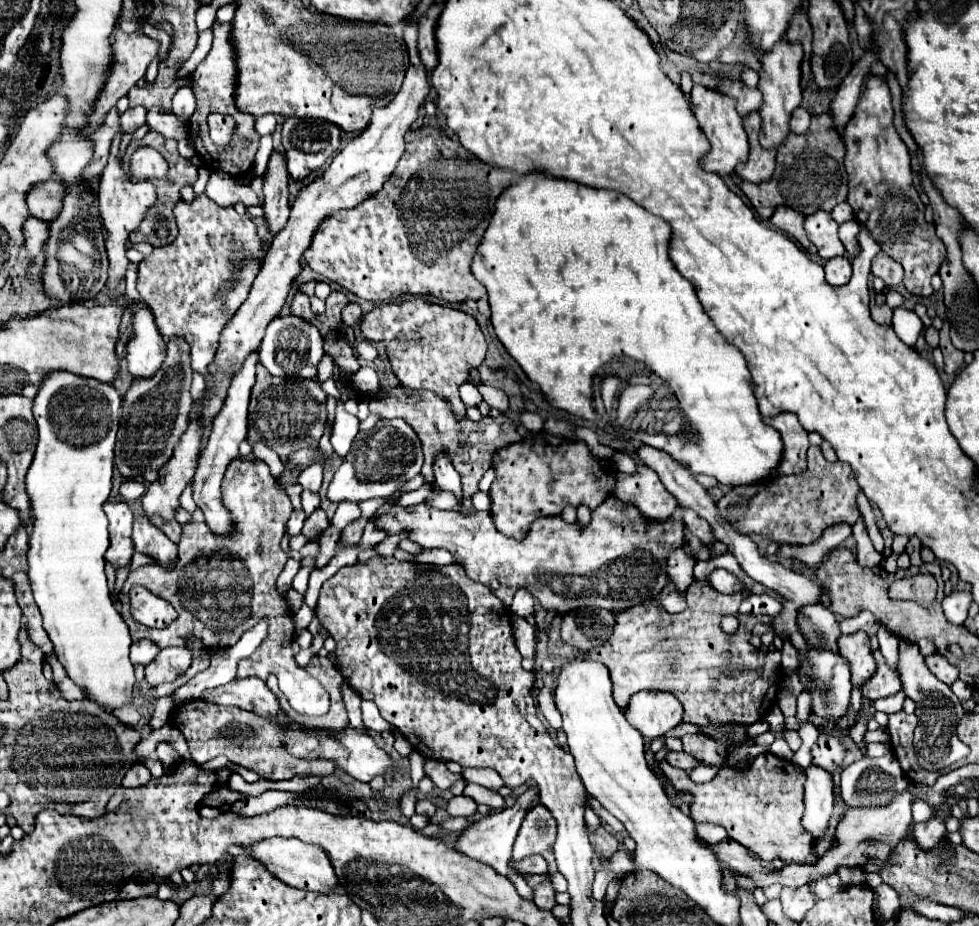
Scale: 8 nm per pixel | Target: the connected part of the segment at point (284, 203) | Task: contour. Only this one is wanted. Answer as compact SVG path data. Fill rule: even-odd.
M273 151L269 157L267 171L263 175L263 211L269 223L269 239L265 241L265 249L269 247L273 235L277 235L287 219L289 219L289 201L287 201L287 161L279 151Z

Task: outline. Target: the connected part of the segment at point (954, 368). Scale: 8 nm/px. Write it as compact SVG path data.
M945 321L943 329L939 331L941 333L941 351L945 355L945 371L947 373L957 373L961 367L963 367L963 351L955 349L951 339L949 339L949 323Z

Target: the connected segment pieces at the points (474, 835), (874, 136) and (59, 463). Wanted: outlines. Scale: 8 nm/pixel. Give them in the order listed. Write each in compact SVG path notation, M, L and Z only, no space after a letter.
M527 787L527 791L517 797L517 801L515 801L513 807L507 807L507 809L495 813L495 815L487 815L487 817L483 817L483 819L475 821L469 829L465 829L465 831L459 835L459 839L457 839L457 843L455 843L457 851L461 851L463 855L467 855L467 857L471 857L471 859L477 859L477 861L481 861L481 863L493 867L493 869L497 869L501 875L506 876L514 883L518 893L523 898L530 900L534 898L532 888L527 885L522 875L507 867L507 861L511 859L511 849L513 849L515 837L517 837L517 833L519 833L519 827L521 827L521 823L523 823L523 819L525 819L525 815L527 815L527 811L529 811L533 805L537 805L537 803L539 803L539 789L537 789L537 787Z
M873 75L867 81L865 95L859 99L843 139L847 145L845 169L849 175L847 203L853 207L857 221L871 231L873 239L889 257L903 265L903 285L907 291L913 295L931 295L931 277L945 259L945 245L937 237L935 227L925 221L921 201L917 201L917 197L913 199L909 149L893 127L891 93L881 77Z
M59 371L59 373L53 373L49 375L41 385L39 385L39 393L35 397L35 421L37 421L37 429L39 429L39 443L37 443L37 449L35 449L35 459L29 467L29 473L27 473L27 493L29 493L29 499L31 499L31 509L33 509L33 517L35 517L35 523L31 527L31 535L29 535L29 553L27 553L27 559L29 559L29 581L31 581L31 589L33 589L33 595L35 595L35 603L39 605L41 609L41 615L43 615L43 627L53 643L53 651L59 659L59 663L65 667L67 675L85 691L85 697L99 703L99 707L103 707L105 711L115 711L127 703L133 701L133 685L135 685L135 673L133 673L133 663L129 661L129 647L131 647L131 637L129 637L129 631L127 631L127 623L123 621L121 613L115 609L115 603L111 601L109 597L109 589L107 589L107 577L105 577L105 561L103 561L103 555L109 547L109 535L107 535L107 517L103 513L103 503L107 501L109 493L111 493L111 471L114 467L114 448L115 448L115 435L117 435L117 429L119 429L119 411L121 411L121 403L123 403L123 397L121 393L113 387L113 385L107 385L107 383L101 383L97 379L87 379L87 377L79 377L79 375L73 375L73 373L67 373L67 371Z

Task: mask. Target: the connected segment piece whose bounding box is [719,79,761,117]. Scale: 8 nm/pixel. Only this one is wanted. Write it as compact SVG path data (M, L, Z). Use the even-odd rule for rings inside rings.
M721 81L719 91L733 97L737 101L737 111L741 117L747 117L761 107L761 93L757 89L749 89L743 81Z

